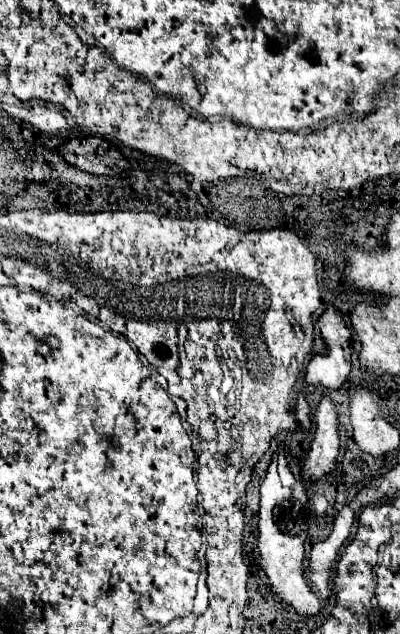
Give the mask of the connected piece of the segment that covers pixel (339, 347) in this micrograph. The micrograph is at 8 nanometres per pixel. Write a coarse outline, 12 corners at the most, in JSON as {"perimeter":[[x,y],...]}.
{"perimeter":[[334,306],[320,316],[324,352],[304,382],[338,390],[352,368],[352,332]]}

